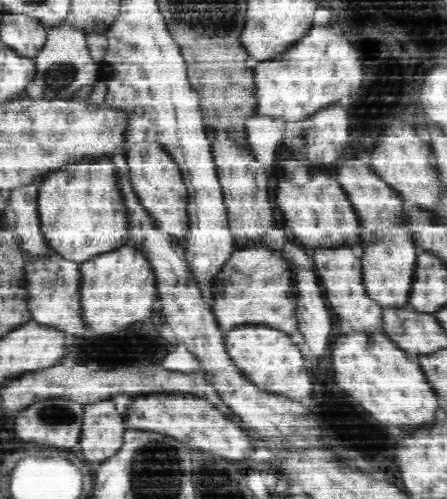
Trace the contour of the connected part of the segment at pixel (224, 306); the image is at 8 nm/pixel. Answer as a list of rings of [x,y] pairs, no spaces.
[[[261,244],[236,250],[226,270],[217,280],[216,294],[219,302],[213,302],[213,305],[219,327],[223,331],[228,331],[236,327],[237,322],[267,323],[268,326],[279,326],[281,330],[287,332],[297,332],[299,330],[298,266],[295,262],[293,264],[289,262],[291,258],[287,258],[281,250],[273,246]]]

